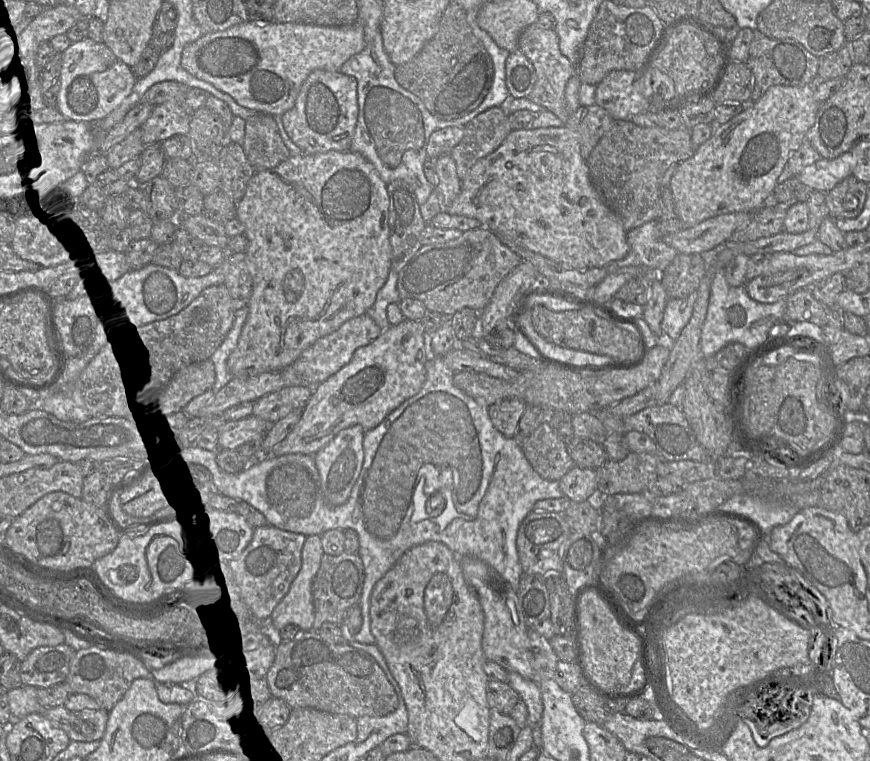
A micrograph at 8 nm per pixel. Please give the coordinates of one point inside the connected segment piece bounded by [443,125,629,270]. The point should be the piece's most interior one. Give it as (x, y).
(535, 189)

